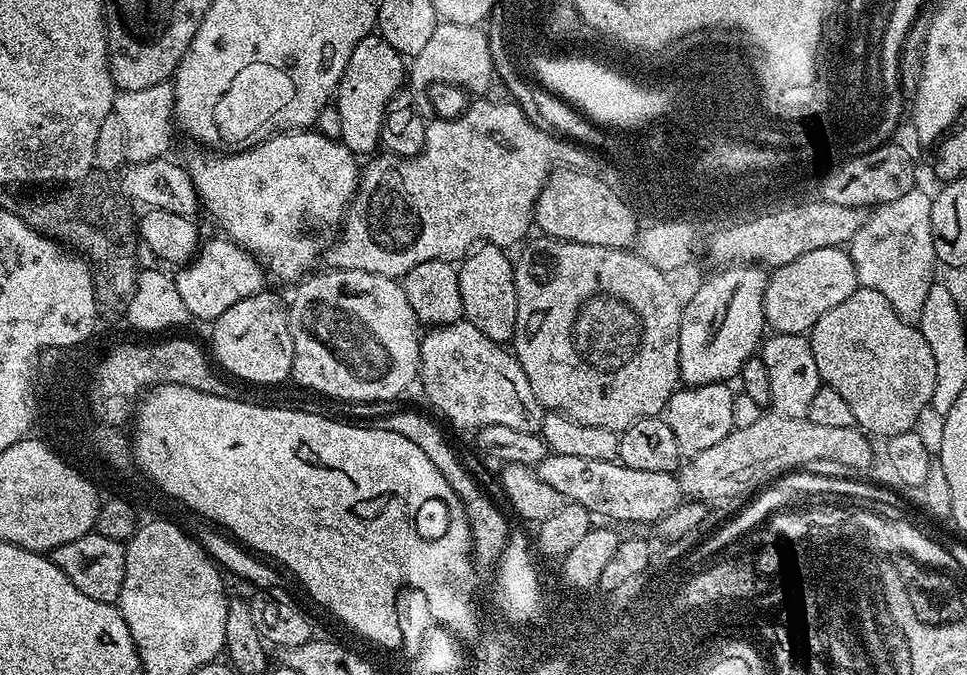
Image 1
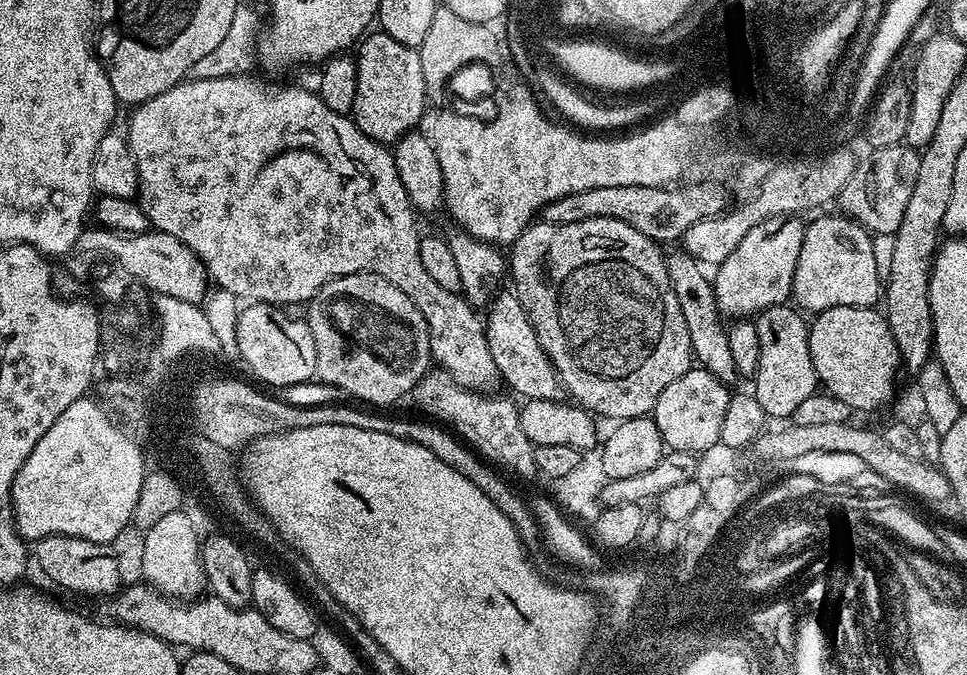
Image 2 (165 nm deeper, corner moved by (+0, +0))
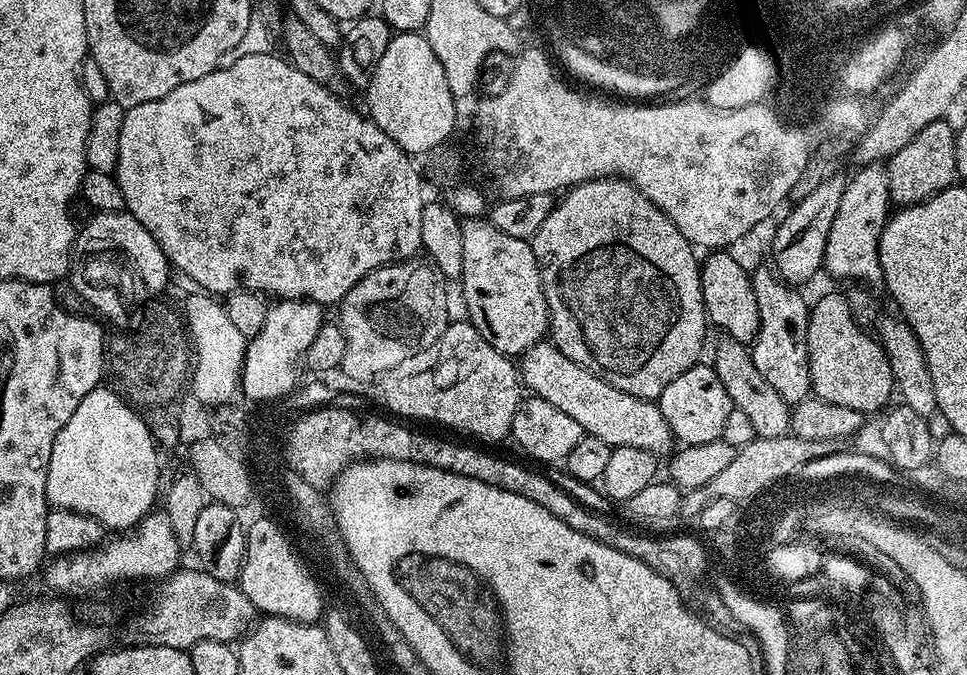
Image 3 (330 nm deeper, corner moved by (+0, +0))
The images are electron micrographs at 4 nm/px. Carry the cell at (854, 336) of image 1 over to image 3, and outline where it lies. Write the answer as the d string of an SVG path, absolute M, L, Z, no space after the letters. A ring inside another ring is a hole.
M828 292L817 304L811 305L808 314L810 378L815 399L871 414L889 407L888 399L894 396L894 381L883 346L875 335L867 336L859 322L847 295Z

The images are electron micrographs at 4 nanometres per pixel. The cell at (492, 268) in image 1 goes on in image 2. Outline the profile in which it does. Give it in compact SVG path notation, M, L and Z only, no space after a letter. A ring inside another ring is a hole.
M497 291L493 301L486 309L486 331L490 358L494 358L497 377L505 380L517 397L524 400L559 400L565 395L564 385L554 370L542 342L538 342L538 334L521 306L515 291Z

